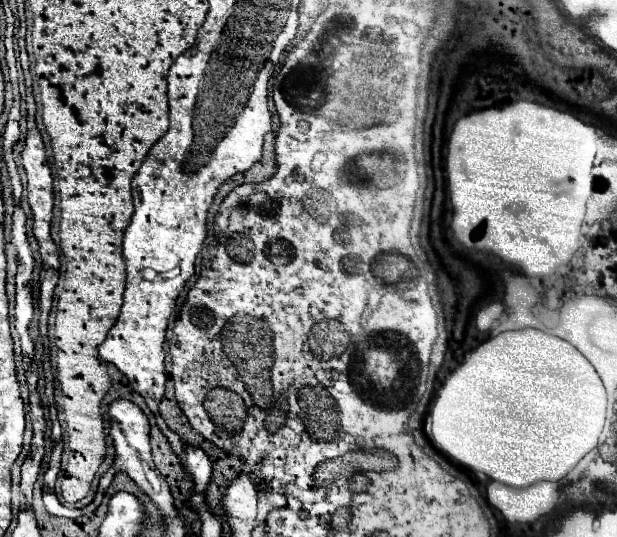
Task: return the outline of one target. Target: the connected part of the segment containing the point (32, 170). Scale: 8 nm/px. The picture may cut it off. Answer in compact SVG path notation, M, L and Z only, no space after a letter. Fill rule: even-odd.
M32 92L28 94L28 136L26 136L26 146L22 152L22 162L24 162L24 170L28 176L28 202L34 214L34 236L40 244L40 255L45 266L50 266L55 271L60 268L60 256L58 256L58 248L50 236L50 222L52 222L52 208L54 208L54 192L52 192L52 170L48 166L48 158L46 158L46 150L44 150L44 142L40 136L40 130L36 128L34 122L34 114L36 114L36 104L32 98ZM46 260L59 260L59 263L46 263Z

